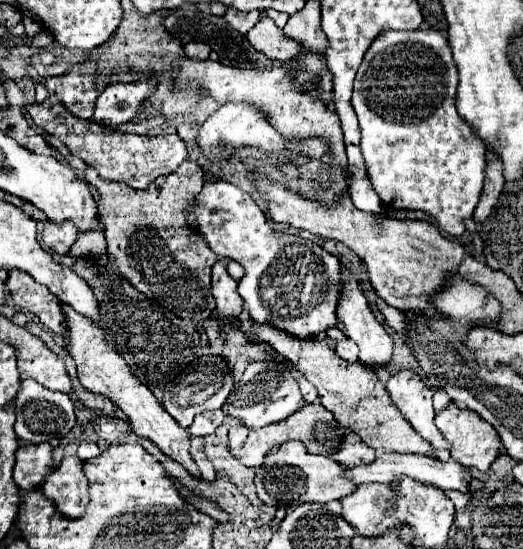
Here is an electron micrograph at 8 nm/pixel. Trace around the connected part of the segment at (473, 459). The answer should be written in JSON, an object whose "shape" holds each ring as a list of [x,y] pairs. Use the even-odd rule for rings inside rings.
{"shape":[[[449,402],[441,412],[435,414],[435,426],[445,436],[445,440],[449,440],[451,458],[455,462],[463,464],[465,468],[477,468],[479,472],[489,472],[489,466],[503,450],[503,442],[501,442],[497,430],[487,420],[483,420],[477,412],[459,408],[453,402]]]}

